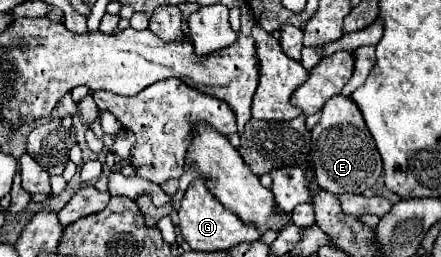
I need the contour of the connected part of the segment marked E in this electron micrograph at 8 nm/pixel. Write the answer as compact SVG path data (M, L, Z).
M333 96L321 110L321 120L311 130L311 162L317 184L339 196L345 192L363 194L371 188L383 172L381 156L369 134L369 128L361 116L361 110L349 96Z

